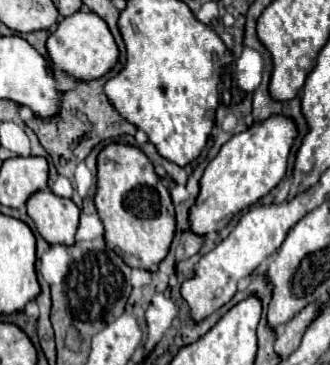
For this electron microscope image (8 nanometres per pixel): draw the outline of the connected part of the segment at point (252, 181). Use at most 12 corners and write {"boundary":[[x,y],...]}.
{"boundary":[[272,115],[224,143],[192,231],[224,229],[286,175],[298,127]]}

